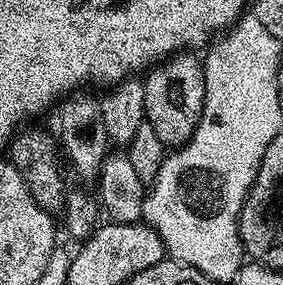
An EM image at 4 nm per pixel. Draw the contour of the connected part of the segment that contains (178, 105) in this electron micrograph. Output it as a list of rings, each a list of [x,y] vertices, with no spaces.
[[[188,50],[177,52],[143,77],[145,121],[154,126],[154,134],[158,134],[158,138],[172,150],[188,142],[202,118],[206,98],[204,65],[201,57],[196,56],[199,55]]]

